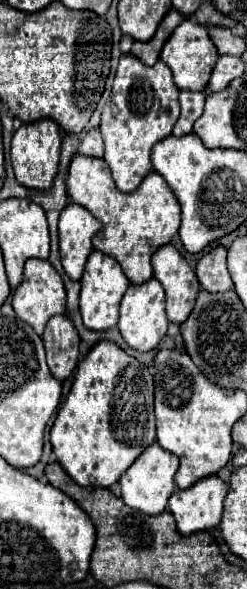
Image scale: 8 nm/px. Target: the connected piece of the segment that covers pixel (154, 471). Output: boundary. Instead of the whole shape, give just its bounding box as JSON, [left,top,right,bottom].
[119,442,179,514]

